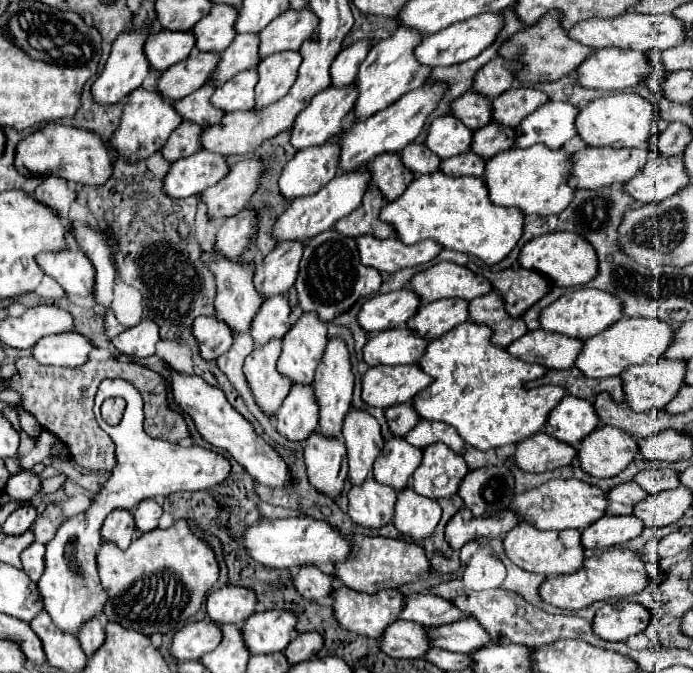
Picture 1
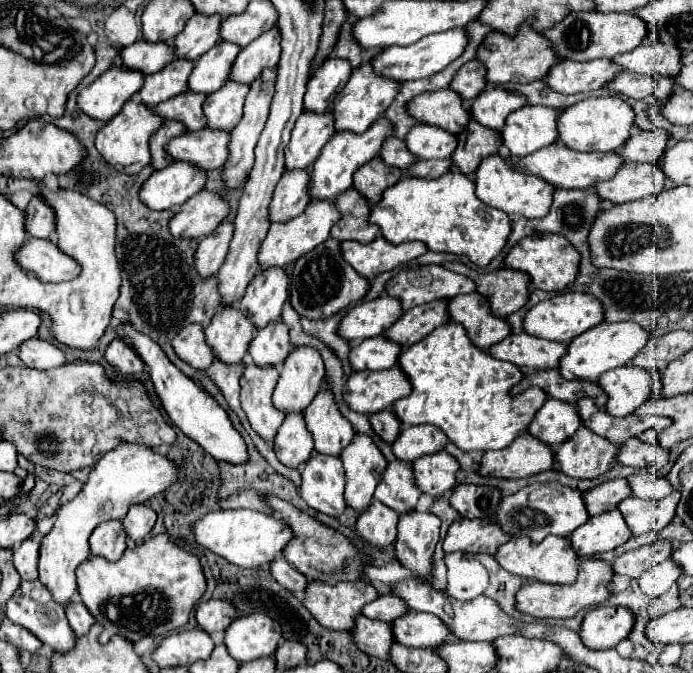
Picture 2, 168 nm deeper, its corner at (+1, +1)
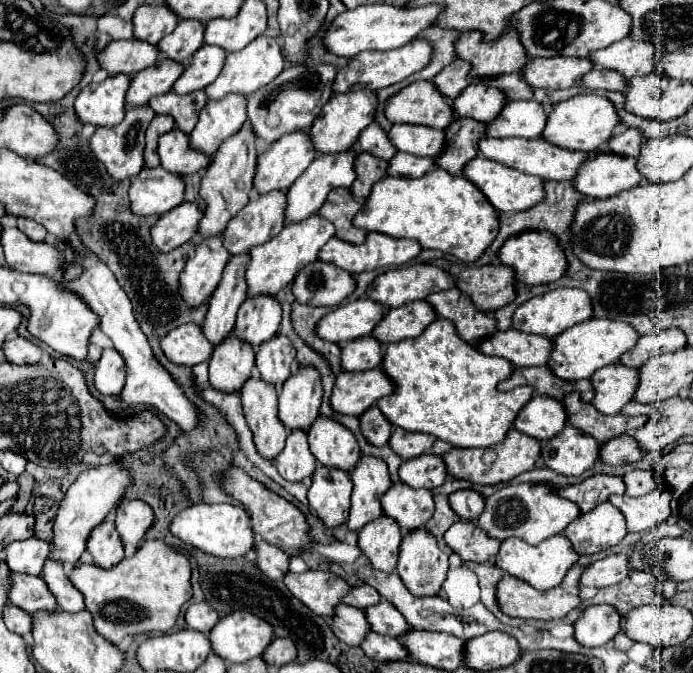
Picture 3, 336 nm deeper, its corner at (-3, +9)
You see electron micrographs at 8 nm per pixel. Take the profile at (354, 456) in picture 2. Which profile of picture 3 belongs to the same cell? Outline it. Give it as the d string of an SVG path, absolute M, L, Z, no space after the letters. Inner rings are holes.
M361 456L361 464L351 472L353 494L351 494L351 514L347 520L349 530L359 532L365 524L373 522L383 514L381 496L391 486L387 464L373 456Z

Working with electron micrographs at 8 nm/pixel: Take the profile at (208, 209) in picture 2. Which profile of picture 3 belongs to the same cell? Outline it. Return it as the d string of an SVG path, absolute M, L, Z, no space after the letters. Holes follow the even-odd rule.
M181 204L167 214L159 216L159 220L151 228L151 242L159 252L171 252L181 244L193 238L197 230L197 220L201 220L201 210L197 204Z

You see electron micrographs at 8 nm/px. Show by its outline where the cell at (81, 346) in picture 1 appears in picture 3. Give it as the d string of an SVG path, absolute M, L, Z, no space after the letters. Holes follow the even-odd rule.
M15 336L13 340L7 340L3 344L3 354L5 360L11 364L37 364L43 356L43 350L31 340Z

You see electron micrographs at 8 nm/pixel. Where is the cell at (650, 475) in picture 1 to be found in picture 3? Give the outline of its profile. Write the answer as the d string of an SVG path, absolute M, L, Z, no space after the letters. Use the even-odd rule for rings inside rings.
M633 470L623 476L623 482L627 486L625 494L627 496L645 496L657 488L653 480L653 472L649 470Z

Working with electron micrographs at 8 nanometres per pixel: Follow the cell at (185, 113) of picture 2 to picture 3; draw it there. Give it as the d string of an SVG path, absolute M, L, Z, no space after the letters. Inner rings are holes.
M197 90L193 94L185 94L185 96L177 96L175 92L167 92L163 96L151 98L149 106L155 110L155 114L167 114L173 116L177 130L189 134L195 124L197 124L197 116L201 112L201 108L205 106L207 96L203 94L203 90Z

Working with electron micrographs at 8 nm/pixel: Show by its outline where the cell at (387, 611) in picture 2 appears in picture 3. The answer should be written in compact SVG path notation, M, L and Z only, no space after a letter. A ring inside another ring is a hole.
M363 584L363 586L353 586L353 588L341 598L341 602L349 604L349 606L355 606L355 608L359 608L359 610L365 610L365 608L373 606L373 604L377 604L379 600L381 600L381 596L377 596L377 590L375 590L375 588L369 588L367 584Z

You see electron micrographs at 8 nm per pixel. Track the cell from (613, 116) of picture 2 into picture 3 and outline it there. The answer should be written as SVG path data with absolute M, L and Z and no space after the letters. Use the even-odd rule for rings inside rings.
M579 94L553 106L553 110L547 116L547 124L543 128L541 138L565 150L577 148L575 152L595 152L601 144L605 144L611 138L617 122L617 112L613 112L613 104L609 104L609 100L595 94Z

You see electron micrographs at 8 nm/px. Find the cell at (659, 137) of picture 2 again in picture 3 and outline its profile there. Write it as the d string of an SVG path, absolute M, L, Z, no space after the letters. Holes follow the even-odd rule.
M625 128L621 134L615 134L609 138L609 148L619 156L637 158L637 152L643 142L645 138L641 136L641 132L637 132L635 128Z

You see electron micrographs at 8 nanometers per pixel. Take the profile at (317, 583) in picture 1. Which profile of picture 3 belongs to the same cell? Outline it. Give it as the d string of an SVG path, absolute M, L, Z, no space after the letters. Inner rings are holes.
M259 540L255 542L255 552L257 552L257 566L261 572L265 572L267 578L281 580L281 576L285 576L285 570L289 568L289 556L281 548L265 540Z

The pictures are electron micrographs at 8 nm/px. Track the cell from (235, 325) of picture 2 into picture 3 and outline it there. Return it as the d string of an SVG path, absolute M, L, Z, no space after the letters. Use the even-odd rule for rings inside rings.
M233 334L225 344L219 344L209 360L209 384L225 394L235 394L249 380L255 366L253 348L237 344Z

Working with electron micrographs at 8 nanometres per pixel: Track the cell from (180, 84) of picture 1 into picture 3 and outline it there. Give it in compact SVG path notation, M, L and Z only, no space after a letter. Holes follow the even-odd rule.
M159 56L157 62L141 72L137 72L131 82L125 96L125 104L141 106L147 104L149 98L167 94L175 80L181 76L183 66L177 66L173 60L165 60L165 56Z

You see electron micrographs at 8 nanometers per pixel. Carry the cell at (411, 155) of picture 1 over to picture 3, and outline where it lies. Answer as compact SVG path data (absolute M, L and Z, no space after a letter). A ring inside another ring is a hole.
M375 122L369 124L369 128L365 128L365 132L359 134L359 146L363 152L369 152L381 160L391 160L397 152L397 148L393 148L387 140L387 132L383 132Z

